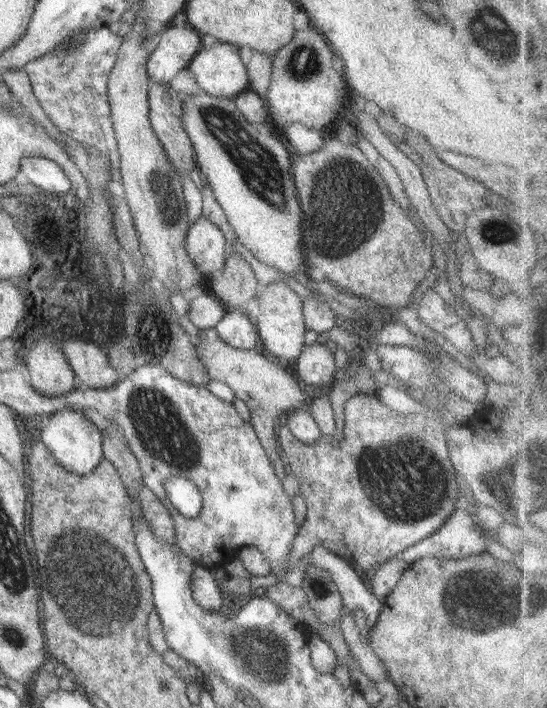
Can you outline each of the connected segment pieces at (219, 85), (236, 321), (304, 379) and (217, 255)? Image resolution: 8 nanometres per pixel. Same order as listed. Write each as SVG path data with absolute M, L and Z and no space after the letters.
M216 41L209 47L203 46L194 55L187 66L194 73L194 78L201 90L213 97L229 97L233 99L239 93L250 89L247 65L240 59L239 47L236 45Z
M227 313L213 330L221 340L237 350L253 350L256 346L258 334L250 313Z
M322 340L313 346L306 345L291 368L302 385L330 388L339 382L334 354Z
M200 217L189 226L185 249L204 276L222 269L228 257L229 243L224 233L208 217Z

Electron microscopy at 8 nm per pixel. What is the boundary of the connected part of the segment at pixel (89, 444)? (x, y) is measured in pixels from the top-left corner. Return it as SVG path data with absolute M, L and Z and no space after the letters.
M58 410L58 412L46 415L42 419L44 423L41 432L32 432L32 435L49 449L49 452L58 460L58 464L62 464L68 472L86 476L105 458L101 432L82 412Z

